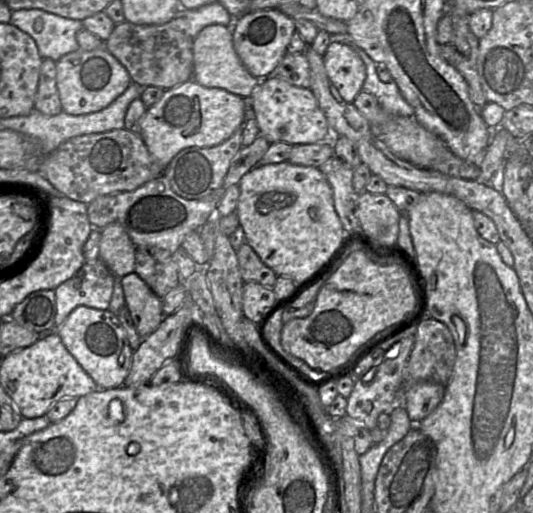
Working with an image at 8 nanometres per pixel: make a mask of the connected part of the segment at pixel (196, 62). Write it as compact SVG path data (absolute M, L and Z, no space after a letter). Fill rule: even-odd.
M213 24L203 28L193 41L193 80L207 88L220 88L250 98L260 81L252 76L236 54L230 27Z

